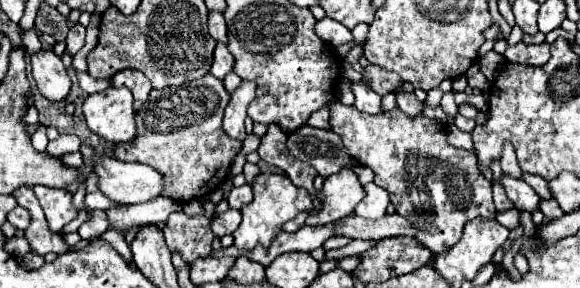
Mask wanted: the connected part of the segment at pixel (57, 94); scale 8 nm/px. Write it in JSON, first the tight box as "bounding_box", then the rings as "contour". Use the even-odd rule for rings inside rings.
{"bounding_box":[31,50,71,100],"contour":[[[39,50],[31,56],[31,66],[39,92],[49,100],[65,100],[71,80],[61,58],[53,50]]]}

